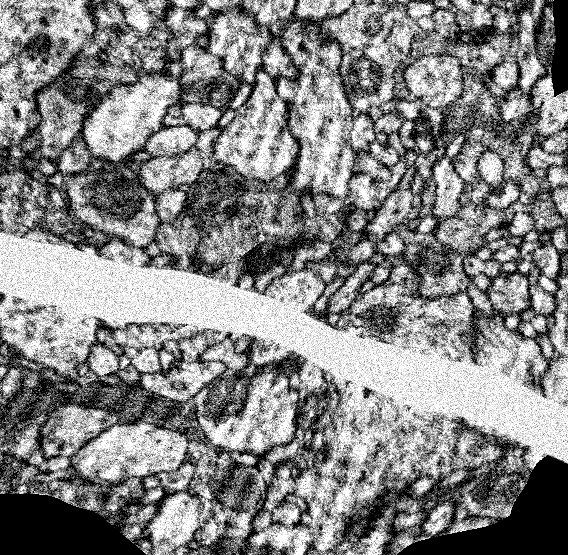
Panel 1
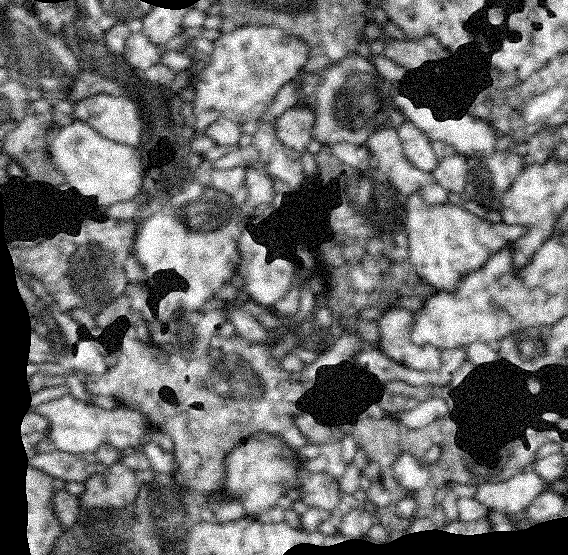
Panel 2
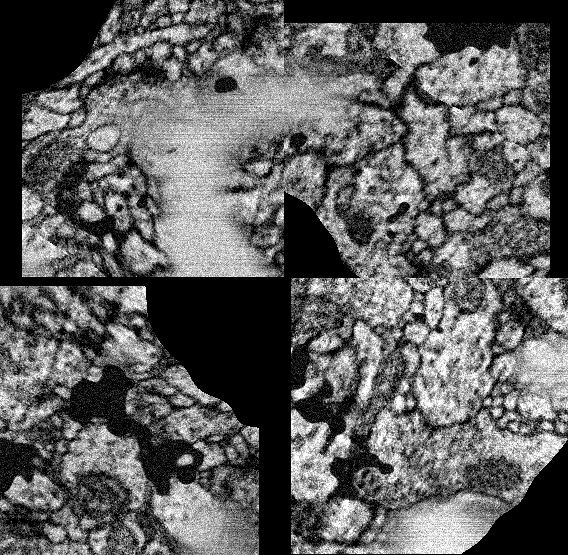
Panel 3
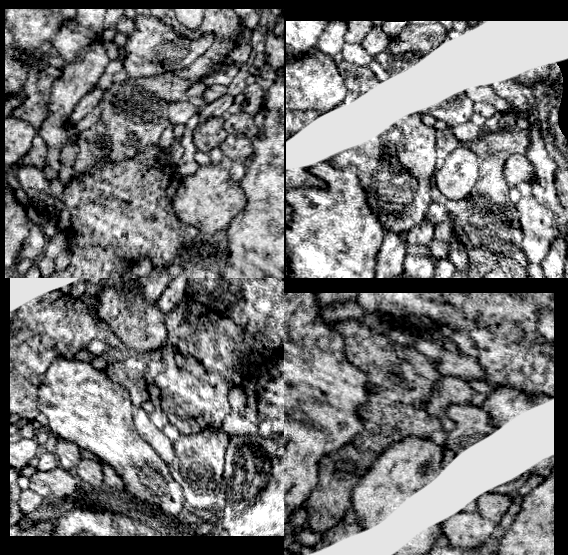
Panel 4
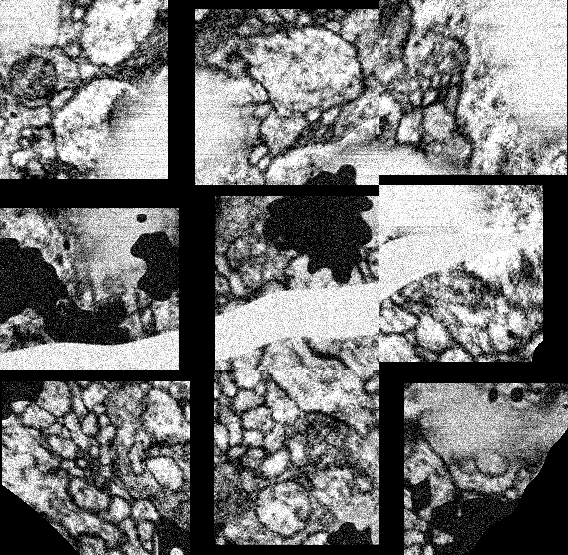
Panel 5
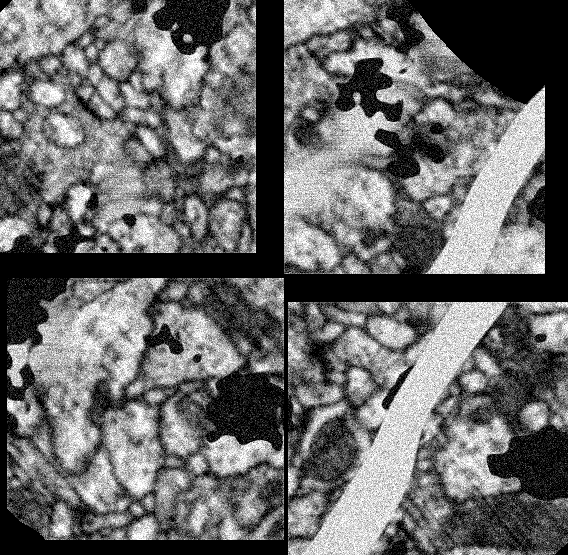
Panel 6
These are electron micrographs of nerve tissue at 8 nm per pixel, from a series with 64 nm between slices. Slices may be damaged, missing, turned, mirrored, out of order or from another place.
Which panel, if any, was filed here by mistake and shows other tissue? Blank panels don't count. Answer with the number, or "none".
none

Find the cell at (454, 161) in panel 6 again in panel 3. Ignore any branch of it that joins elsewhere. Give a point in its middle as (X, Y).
(187, 425)

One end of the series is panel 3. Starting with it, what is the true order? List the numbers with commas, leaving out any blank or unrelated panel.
3, 4, 5, 1, 2, 6

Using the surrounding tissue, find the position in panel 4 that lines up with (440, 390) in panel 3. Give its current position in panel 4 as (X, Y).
(75, 388)

